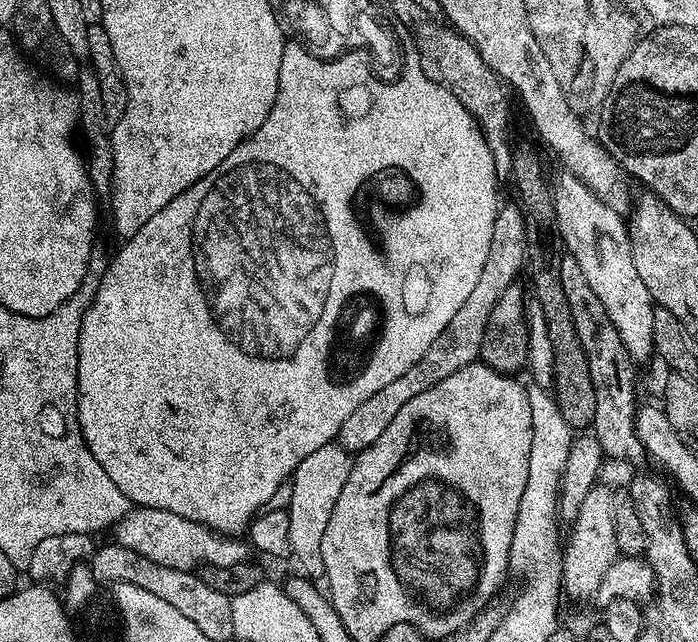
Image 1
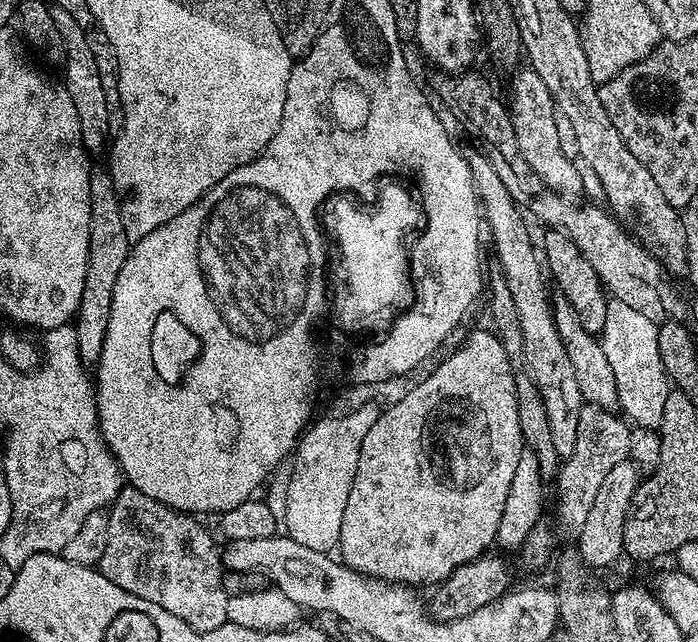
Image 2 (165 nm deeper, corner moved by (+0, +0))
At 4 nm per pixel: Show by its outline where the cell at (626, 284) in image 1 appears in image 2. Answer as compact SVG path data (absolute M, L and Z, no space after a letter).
M531 66L521 67L516 74L517 76L512 80L510 115L514 122L514 138L518 138L520 156L526 158L526 162L530 162L530 166L534 166L534 174L538 174L538 178L542 178L542 182L550 191L559 192L561 196L569 198L579 197L584 190L580 177L581 169L573 157L567 156L562 151L558 138L556 103L550 90L546 90L546 82L542 82L542 78L538 78L538 74Z

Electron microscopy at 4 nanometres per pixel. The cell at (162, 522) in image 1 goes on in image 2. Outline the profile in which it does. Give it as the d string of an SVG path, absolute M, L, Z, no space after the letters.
M277 534L272 538L242 538L231 541L223 549L222 559L225 569L229 572L261 572L268 576L269 581L279 592L286 594L290 602L294 602L301 610L307 610L312 614L320 614L320 596L324 596L324 588L328 588L328 596L332 596L332 559L326 552L310 550L299 542L294 542L286 534Z

